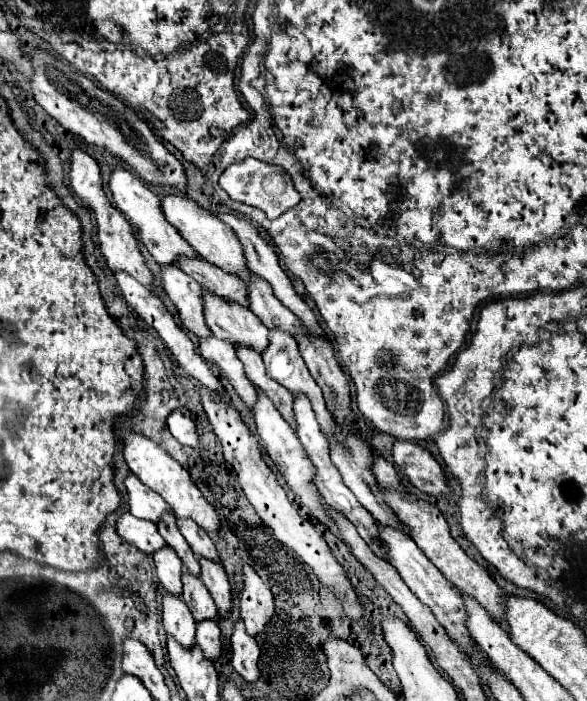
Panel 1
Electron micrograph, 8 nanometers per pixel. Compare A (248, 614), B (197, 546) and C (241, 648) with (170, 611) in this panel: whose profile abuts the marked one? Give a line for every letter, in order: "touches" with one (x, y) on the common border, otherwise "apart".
A: apart
B: apart
C: apart

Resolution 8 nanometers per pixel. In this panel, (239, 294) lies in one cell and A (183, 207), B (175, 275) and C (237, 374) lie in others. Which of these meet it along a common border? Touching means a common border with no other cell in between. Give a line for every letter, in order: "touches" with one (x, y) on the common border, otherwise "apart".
A: touches (222, 268)
B: touches (189, 275)
C: apart

